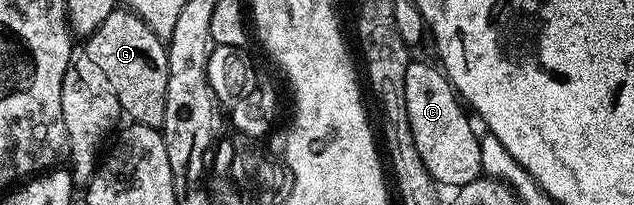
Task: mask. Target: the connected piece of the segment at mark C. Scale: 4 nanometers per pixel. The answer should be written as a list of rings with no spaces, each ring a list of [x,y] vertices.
[[[409,60],[406,67],[406,115],[414,135],[414,147],[418,147],[426,171],[441,186],[459,187],[481,176],[481,138],[472,130],[473,118],[466,112],[447,73],[433,65]]]

